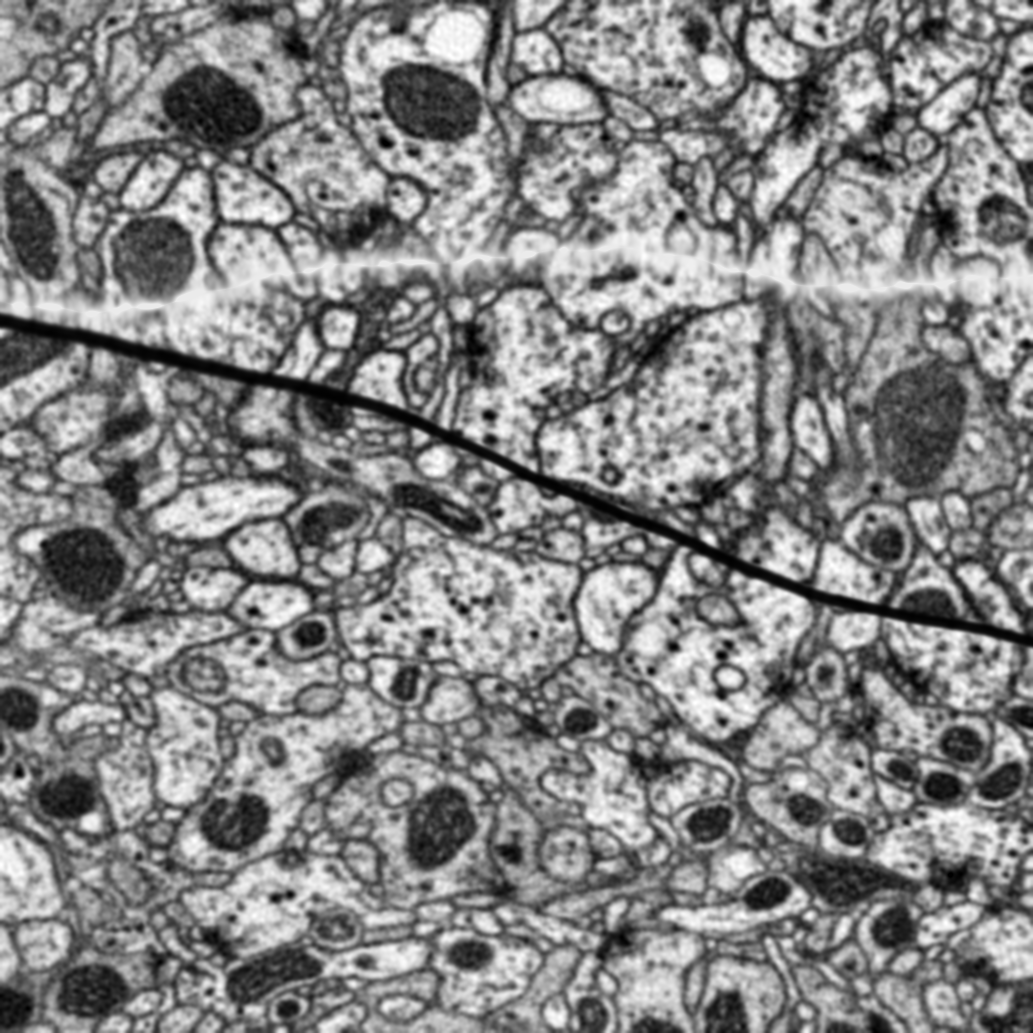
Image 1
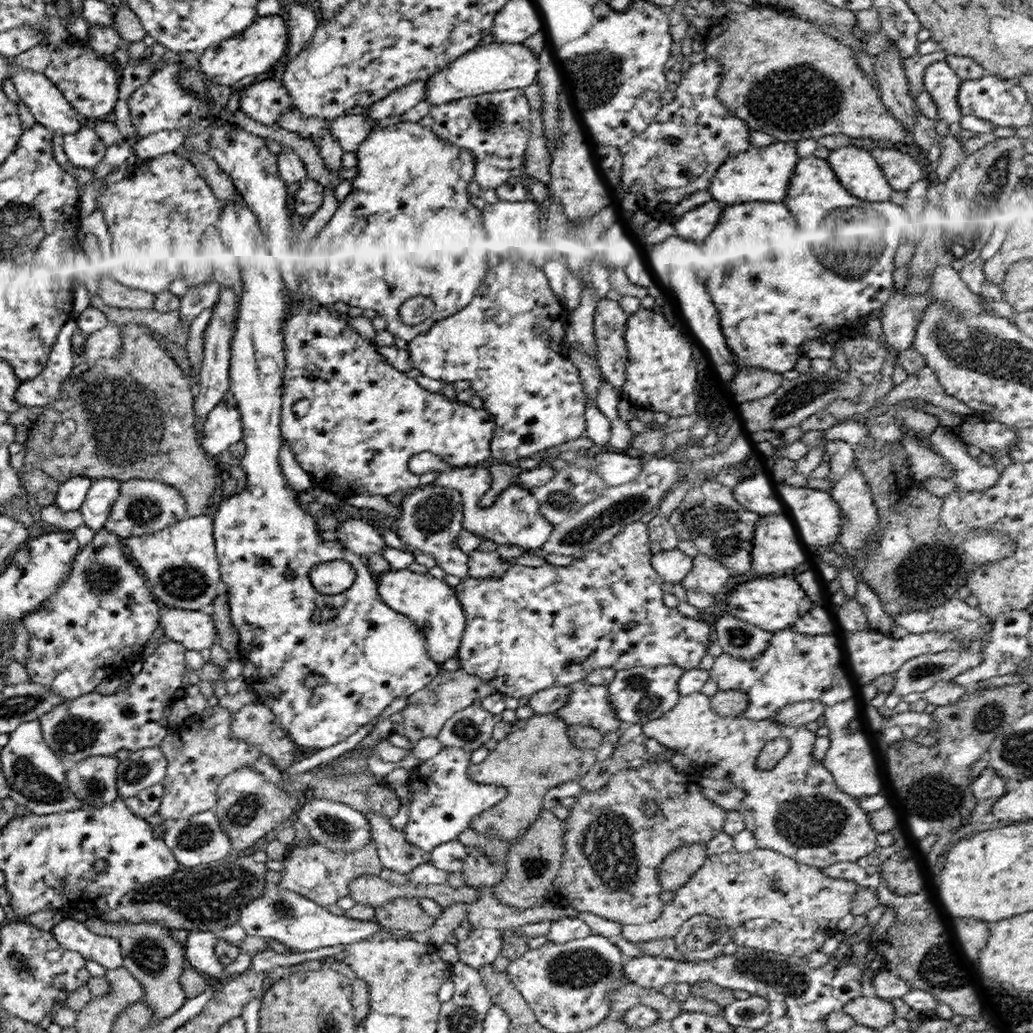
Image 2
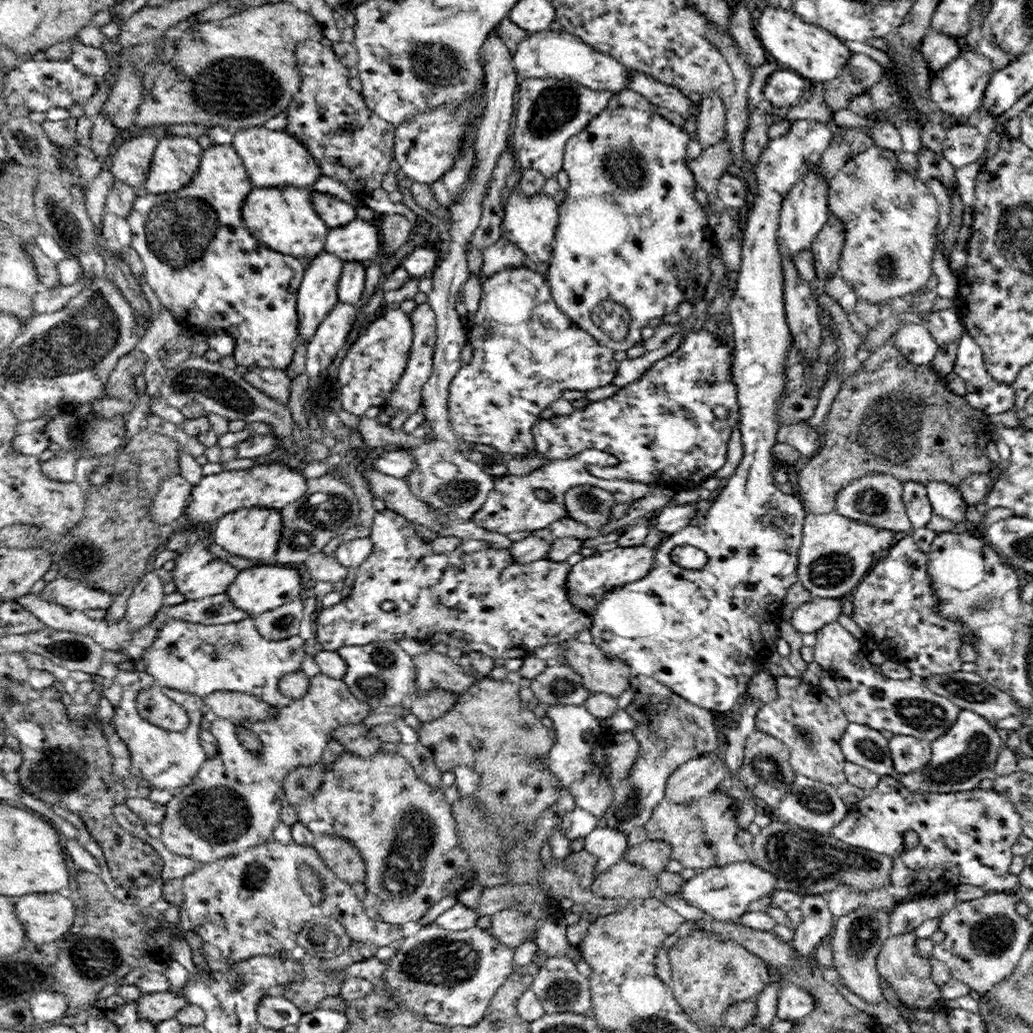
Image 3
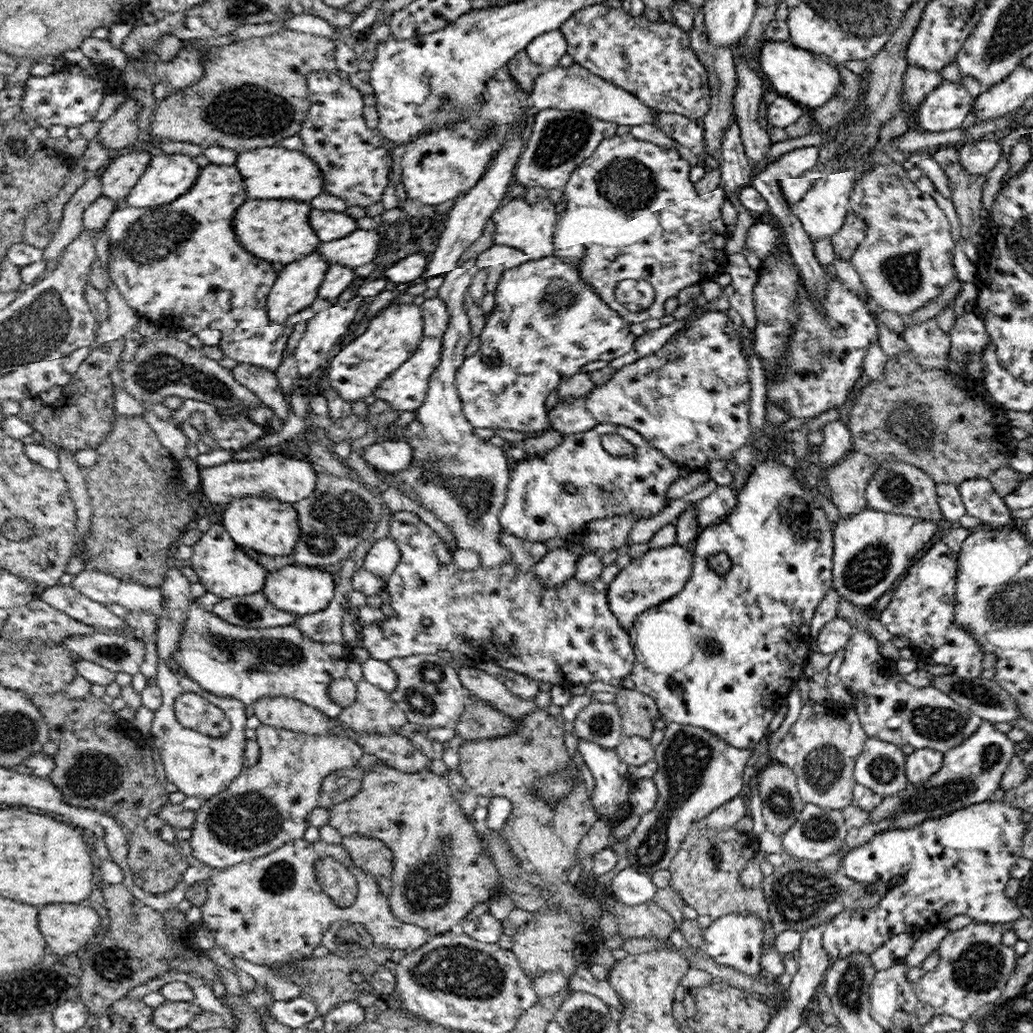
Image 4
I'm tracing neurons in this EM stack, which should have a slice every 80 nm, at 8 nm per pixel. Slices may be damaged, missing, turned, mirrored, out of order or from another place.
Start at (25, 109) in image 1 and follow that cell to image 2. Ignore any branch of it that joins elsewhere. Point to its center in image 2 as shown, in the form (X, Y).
(991, 98)

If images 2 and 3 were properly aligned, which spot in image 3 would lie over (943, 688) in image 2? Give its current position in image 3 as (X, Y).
(48, 666)

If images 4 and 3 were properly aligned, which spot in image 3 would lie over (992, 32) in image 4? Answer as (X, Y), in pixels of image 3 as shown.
(1013, 10)

